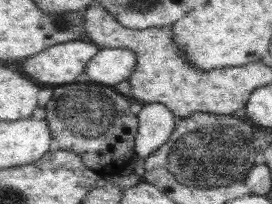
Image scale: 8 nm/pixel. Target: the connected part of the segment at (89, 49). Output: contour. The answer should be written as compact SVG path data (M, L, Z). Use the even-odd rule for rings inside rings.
M69 41L47 47L29 59L19 59L17 65L39 85L76 83L84 80L85 67L99 50L99 46L91 41Z

